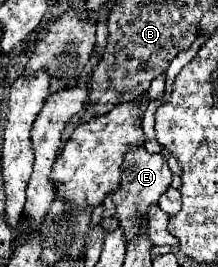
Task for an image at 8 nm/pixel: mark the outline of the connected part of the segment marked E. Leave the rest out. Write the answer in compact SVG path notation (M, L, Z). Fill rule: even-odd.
M144 147L130 149L124 155L124 171L122 171L122 181L120 187L112 193L112 201L116 205L116 219L118 227L124 233L124 241L130 243L132 239L138 239L142 233L146 233L146 213L150 205L158 203L160 195L170 187L172 181L172 171L162 159L162 155L150 155Z

